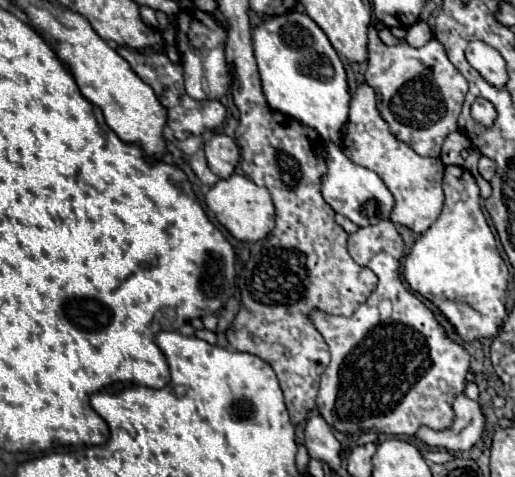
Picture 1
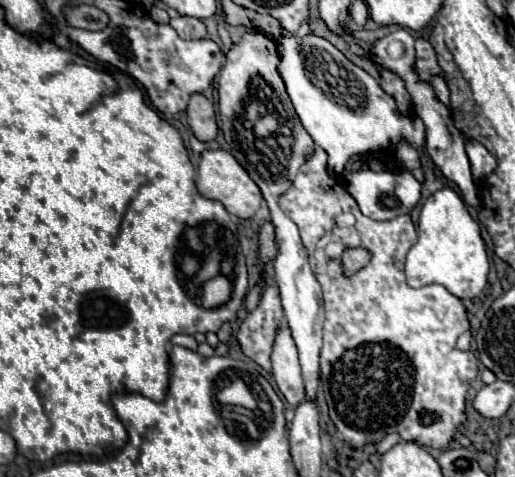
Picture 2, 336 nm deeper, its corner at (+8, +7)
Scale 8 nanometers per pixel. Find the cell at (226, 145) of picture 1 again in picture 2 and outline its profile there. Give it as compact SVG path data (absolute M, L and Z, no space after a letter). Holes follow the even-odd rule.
M193 95L187 107L187 121L193 129L193 135L199 141L213 141L217 137L215 107L205 95Z

